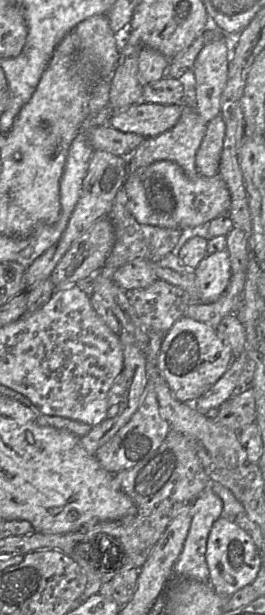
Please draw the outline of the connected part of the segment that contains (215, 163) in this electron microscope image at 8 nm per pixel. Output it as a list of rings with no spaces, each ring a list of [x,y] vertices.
[[[216,116],[206,125],[206,133],[196,152],[195,163],[199,175],[212,177],[219,174],[219,163],[225,136],[225,123]]]

